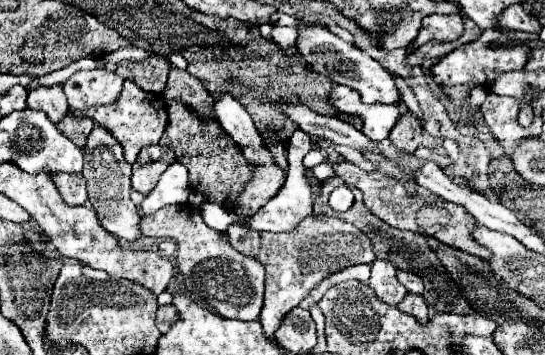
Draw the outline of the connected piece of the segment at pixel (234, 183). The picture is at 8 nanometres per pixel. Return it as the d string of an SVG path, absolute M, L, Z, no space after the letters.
M174 100L166 108L168 108L168 126L164 130L160 146L170 148L176 156L176 162L188 168L192 190L202 192L208 202L216 202L232 210L236 198L242 194L252 174L252 166L246 162L246 158L242 158L240 146L236 146L236 142L216 122L202 122L182 102Z

